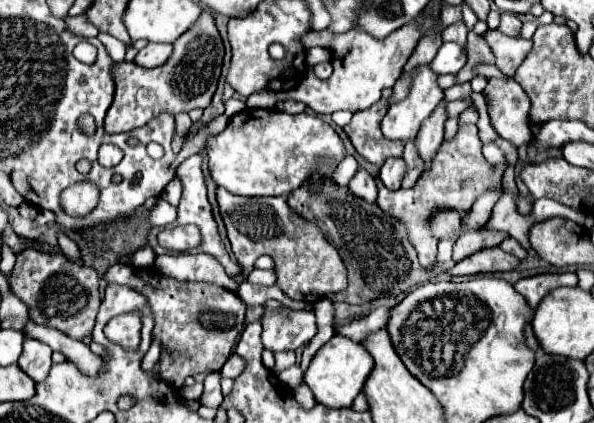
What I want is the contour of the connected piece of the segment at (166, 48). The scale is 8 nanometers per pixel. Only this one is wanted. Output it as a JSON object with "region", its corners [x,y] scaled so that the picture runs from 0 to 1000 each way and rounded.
{"region":[[[249,104],[229,128],[226,147],[236,151],[239,161],[263,161],[273,156],[286,128],[290,128],[290,104]]]}

